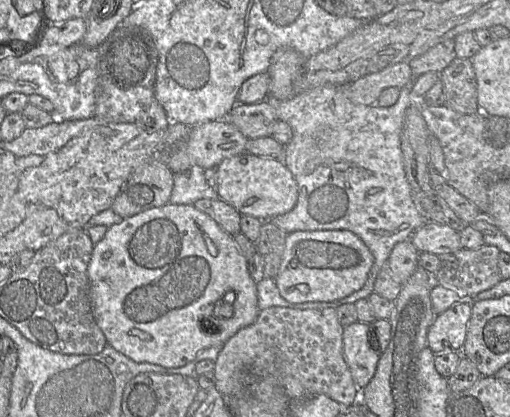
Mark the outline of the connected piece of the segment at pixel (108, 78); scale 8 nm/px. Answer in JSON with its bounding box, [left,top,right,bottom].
[95,25,170,132]

